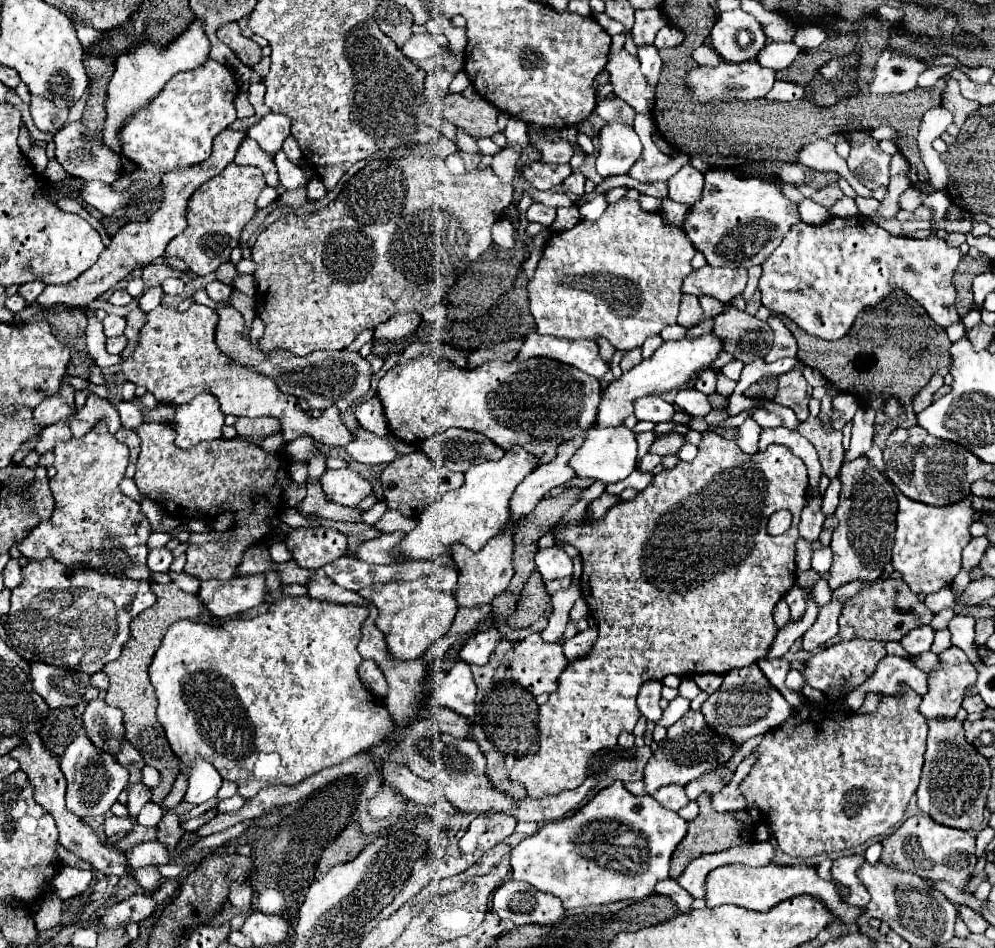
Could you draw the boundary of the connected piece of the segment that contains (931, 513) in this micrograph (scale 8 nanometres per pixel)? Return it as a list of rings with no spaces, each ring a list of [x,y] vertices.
[[[892,484],[898,498],[898,514],[896,514],[896,540],[892,550],[892,564],[902,574],[902,580],[910,586],[910,590],[932,594],[940,588],[952,584],[954,576],[960,572],[960,558],[964,546],[970,542],[970,524],[974,520],[972,498],[964,498],[954,506],[926,506],[922,502],[914,502],[906,498]]]

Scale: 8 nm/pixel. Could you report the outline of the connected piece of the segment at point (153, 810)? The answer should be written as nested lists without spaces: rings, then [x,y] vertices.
[[[148,802],[142,810],[140,810],[140,816],[138,816],[138,824],[142,826],[156,826],[160,820],[162,820],[162,808],[158,804],[152,804]]]

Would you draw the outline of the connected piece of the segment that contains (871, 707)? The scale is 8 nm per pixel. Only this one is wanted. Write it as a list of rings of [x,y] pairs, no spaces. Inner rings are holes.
[[[870,692],[866,695],[864,703],[859,708],[860,713],[873,713],[875,712],[880,701],[880,696],[874,692]]]

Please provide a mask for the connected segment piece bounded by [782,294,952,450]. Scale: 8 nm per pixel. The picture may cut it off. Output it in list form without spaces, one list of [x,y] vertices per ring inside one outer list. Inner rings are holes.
[[[890,294],[878,310],[864,310],[854,326],[848,330],[846,338],[838,342],[822,342],[820,338],[806,336],[804,330],[798,330],[794,322],[782,318],[784,326],[794,334],[798,342],[798,360],[810,368],[816,368],[824,374],[824,378],[834,384],[840,392],[854,392],[860,400],[866,400],[876,412],[876,436],[874,444],[884,450],[886,438],[896,428],[912,428],[918,424],[916,412],[912,410],[912,398],[928,384],[928,380],[940,370],[950,366],[950,346],[944,330],[938,330],[934,322],[930,322],[928,314],[924,314],[922,306],[910,302],[902,294]],[[896,398],[902,406],[904,418],[888,418],[882,410],[884,404]]]

